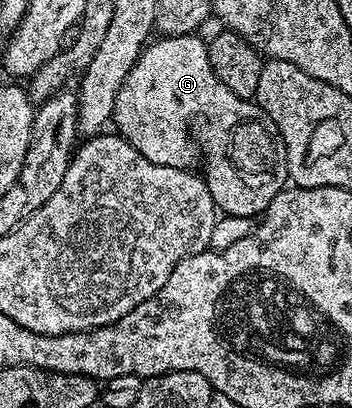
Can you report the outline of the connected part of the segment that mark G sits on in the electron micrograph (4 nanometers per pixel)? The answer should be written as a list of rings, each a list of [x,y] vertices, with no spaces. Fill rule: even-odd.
[[[196,33],[191,35],[166,35],[158,38],[158,40],[158,43],[156,41],[150,42],[142,51],[137,58],[136,65],[131,69],[131,73],[127,73],[127,77],[119,89],[119,97],[115,97],[115,109],[113,110],[111,123],[116,134],[120,135],[122,139],[126,139],[135,149],[139,149],[139,153],[143,153],[143,157],[147,157],[147,161],[151,161],[155,165],[189,169],[194,166],[192,163],[197,163],[201,159],[202,165],[205,166],[203,178],[218,212],[227,215],[260,216],[271,205],[274,197],[285,190],[289,179],[287,153],[283,145],[283,137],[279,133],[275,121],[271,121],[271,117],[267,117],[267,113],[257,106],[256,102],[235,97],[235,93],[231,93],[231,89],[227,89],[227,85],[223,85],[223,81],[219,81],[219,77],[215,77],[215,69],[211,69],[211,61],[209,60],[209,45],[204,43]]]

